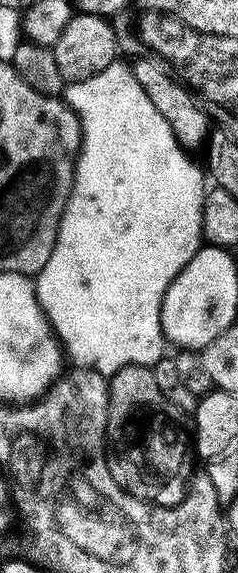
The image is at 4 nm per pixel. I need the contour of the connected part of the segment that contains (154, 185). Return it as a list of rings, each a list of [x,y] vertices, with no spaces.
[[[122,60],[115,62],[104,72],[96,72],[86,80],[86,86],[79,86],[77,82],[71,82],[71,88],[67,85],[64,90],[64,101],[67,106],[74,110],[74,115],[82,125],[82,148],[78,151],[78,163],[74,169],[74,187],[70,193],[68,204],[64,208],[64,216],[60,220],[60,228],[56,236],[56,244],[52,248],[52,256],[48,256],[48,264],[36,275],[34,282],[34,293],[38,297],[38,305],[51,331],[56,335],[65,357],[74,361],[73,365],[78,368],[95,370],[107,376],[120,372],[125,366],[149,366],[153,368],[164,356],[164,335],[162,333],[162,301],[166,290],[172,284],[174,277],[192,260],[199,246],[203,245],[202,236],[202,205],[206,195],[207,183],[202,183],[204,170],[201,165],[197,166],[189,158],[187,151],[178,143],[172,128],[168,128],[168,120],[152,108],[152,100],[144,96],[144,88],[136,84],[136,78],[129,65],[126,66]]]

